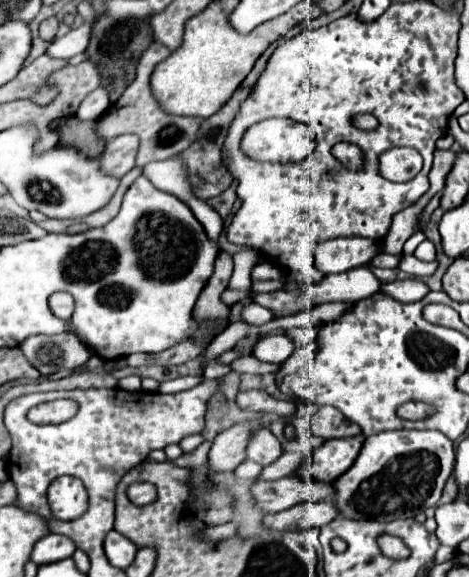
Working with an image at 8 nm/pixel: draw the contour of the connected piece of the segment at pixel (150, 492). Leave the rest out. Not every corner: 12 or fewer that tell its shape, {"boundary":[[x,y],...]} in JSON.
{"boundary":[[135,482],[127,496],[136,506],[157,500],[157,488],[151,482]]}

